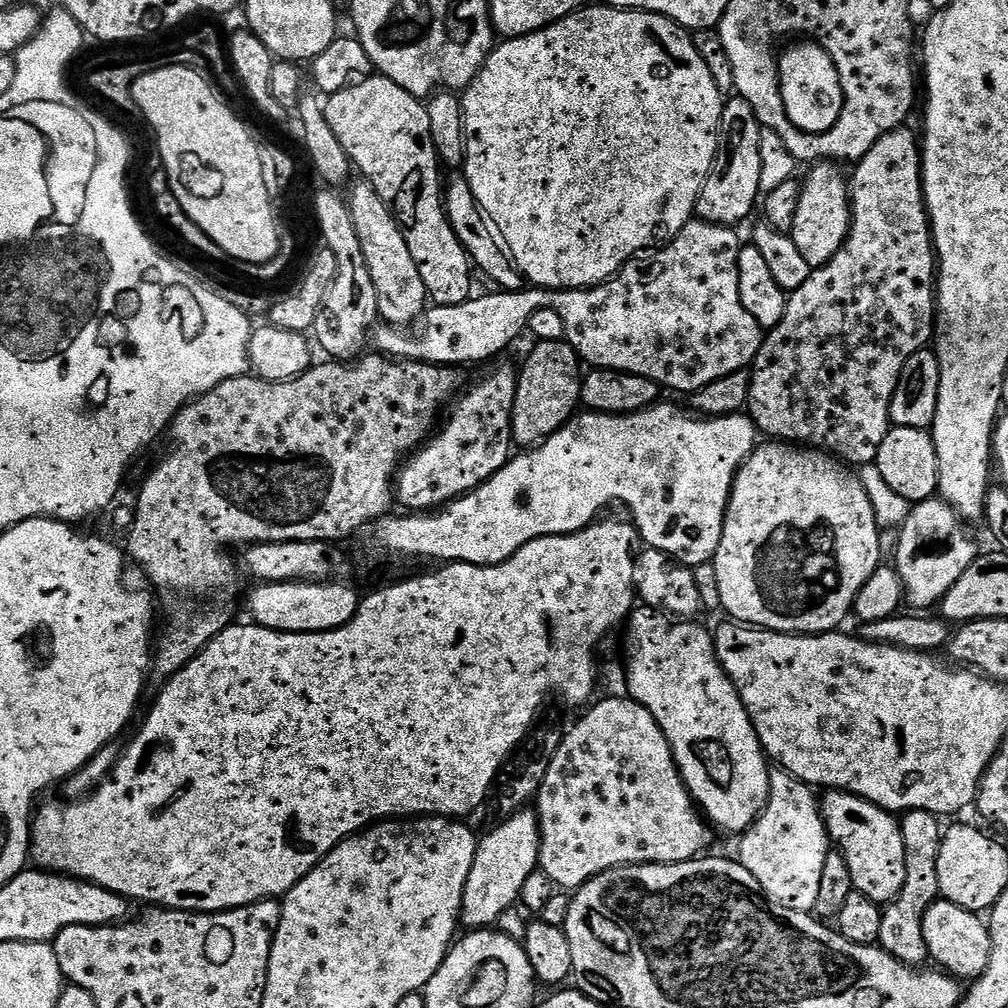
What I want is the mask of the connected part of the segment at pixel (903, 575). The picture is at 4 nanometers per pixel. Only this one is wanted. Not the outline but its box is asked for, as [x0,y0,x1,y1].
[894,498,978,610]

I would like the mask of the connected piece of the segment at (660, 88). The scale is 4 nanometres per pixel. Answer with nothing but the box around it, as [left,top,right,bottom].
[462,6,724,288]

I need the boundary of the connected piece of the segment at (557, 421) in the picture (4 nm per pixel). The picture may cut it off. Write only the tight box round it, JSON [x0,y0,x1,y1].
[512,340,582,449]

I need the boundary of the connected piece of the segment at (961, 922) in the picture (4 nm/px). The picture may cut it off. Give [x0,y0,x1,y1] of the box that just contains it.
[922,898,992,981]

